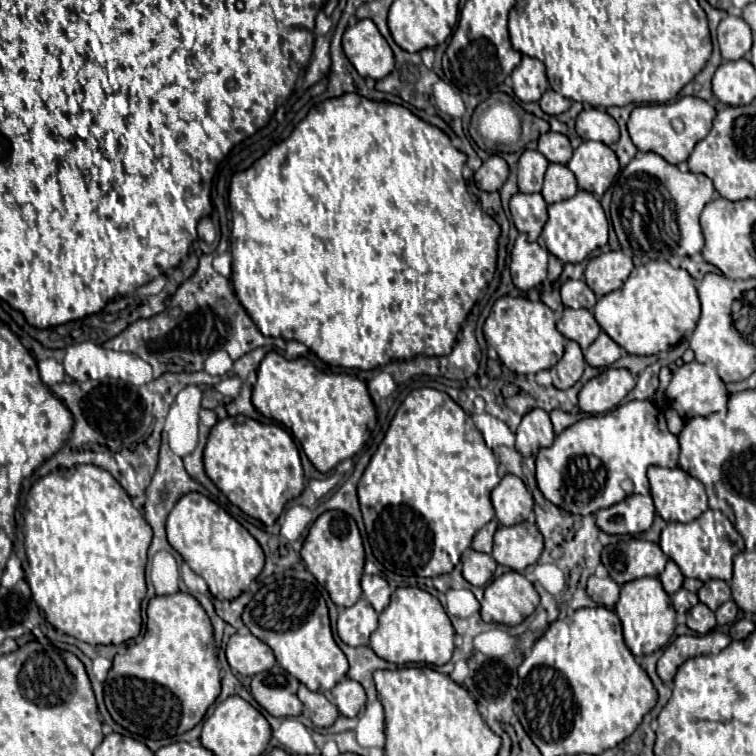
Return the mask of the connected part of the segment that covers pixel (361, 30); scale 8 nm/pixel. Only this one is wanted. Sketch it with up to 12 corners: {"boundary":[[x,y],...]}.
{"boundary":[[369,18],[345,30],[343,52],[365,78],[395,68],[391,46]]}

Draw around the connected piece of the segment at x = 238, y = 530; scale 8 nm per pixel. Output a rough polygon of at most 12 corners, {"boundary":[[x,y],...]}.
{"boundary":[[189,492],[169,544],[217,600],[263,570],[259,542],[219,504]]}

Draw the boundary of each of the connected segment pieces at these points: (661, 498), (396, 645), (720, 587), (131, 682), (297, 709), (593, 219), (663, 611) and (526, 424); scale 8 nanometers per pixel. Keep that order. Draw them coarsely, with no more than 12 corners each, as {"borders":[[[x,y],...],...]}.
{"borders":[[[651,466],[655,510],[691,522],[707,510],[703,484],[681,468]],[[397,588],[369,646],[393,664],[441,666],[455,630],[441,602]],[[707,580],[697,596],[711,610],[731,598],[727,582]],[[189,594],[155,596],[113,658],[105,706],[137,738],[175,738],[225,671]],[[275,664],[251,680],[271,716],[303,712],[299,680]],[[579,190],[549,206],[539,242],[561,262],[607,244],[599,200]],[[659,578],[621,586],[615,612],[633,656],[653,654],[675,632]],[[533,408],[517,428],[515,448],[535,456],[555,438],[549,414]]]}

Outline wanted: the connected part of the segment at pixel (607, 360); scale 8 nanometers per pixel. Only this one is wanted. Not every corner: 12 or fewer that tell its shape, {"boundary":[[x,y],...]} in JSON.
{"boundary":[[605,332],[587,348],[585,360],[595,368],[609,368],[621,356]]}

